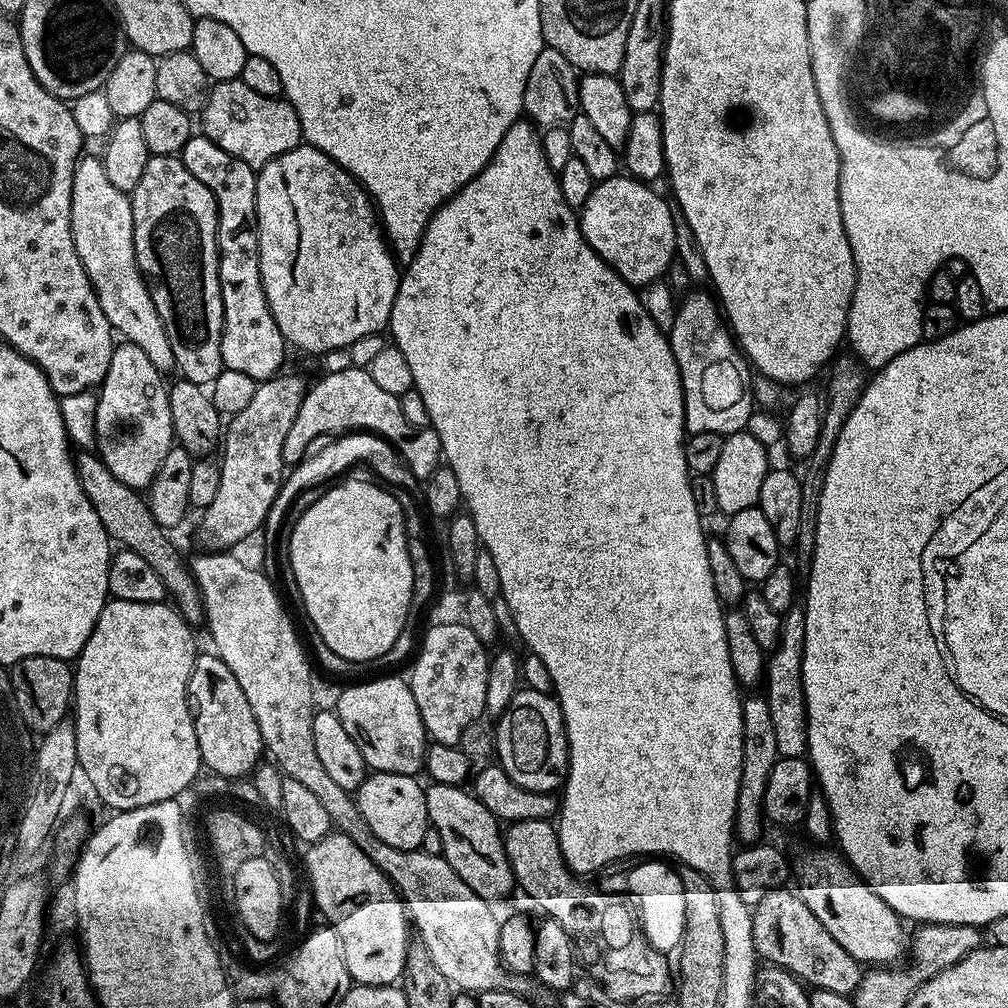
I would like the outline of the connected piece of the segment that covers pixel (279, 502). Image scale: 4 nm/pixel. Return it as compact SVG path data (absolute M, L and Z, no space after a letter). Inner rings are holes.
M370 432L344 434L328 443L332 442L333 444L328 444L325 448L317 447L311 454L305 455L304 459L285 475L284 482L280 485L280 492L274 498L274 506L270 506L270 514L264 519L265 565L276 564L277 569L290 567L288 545L292 536L290 525L305 501L311 502L316 499L321 490L333 488L338 478L348 474L343 472L350 471L355 464L384 464L394 456L392 445L383 436Z

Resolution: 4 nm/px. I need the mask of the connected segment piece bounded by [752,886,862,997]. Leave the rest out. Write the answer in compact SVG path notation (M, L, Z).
M787 887L775 888L762 898L752 908L754 922L754 946L757 957L769 965L782 968L795 976L805 985L815 988L825 988L836 994L851 997L857 988L862 975L862 965L838 942L834 937L810 914L810 906L802 902L802 898L795 891L787 892Z

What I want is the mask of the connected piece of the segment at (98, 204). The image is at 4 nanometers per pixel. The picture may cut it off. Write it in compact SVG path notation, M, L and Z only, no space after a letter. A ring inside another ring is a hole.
M85 155L76 161L74 182L72 183L72 201L70 202L70 222L72 223L72 237L74 250L78 250L78 258L82 258L82 266L90 278L96 291L98 302L102 306L102 314L112 324L113 333L120 332L125 341L139 346L146 353L146 358L154 362L154 366L161 374L168 374L176 368L174 350L170 346L170 338L166 338L166 326L156 309L152 297L149 281L140 270L134 250L134 218L132 217L132 202L129 193L118 190L113 186L110 178L106 178L103 159Z

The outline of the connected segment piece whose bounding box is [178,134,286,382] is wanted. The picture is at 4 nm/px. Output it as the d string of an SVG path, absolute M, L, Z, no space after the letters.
M193 134L178 155L186 170L190 170L190 174L194 174L194 178L198 178L198 182L202 182L202 186L206 186L216 200L216 239L220 253L220 293L224 311L224 329L220 339L222 362L225 369L246 374L254 381L269 380L285 367L286 341L282 330L278 330L278 322L274 322L274 314L270 314L266 290L262 286L260 243L256 233L256 172L246 166L246 162L226 154L222 146L214 146L214 142L202 134Z

